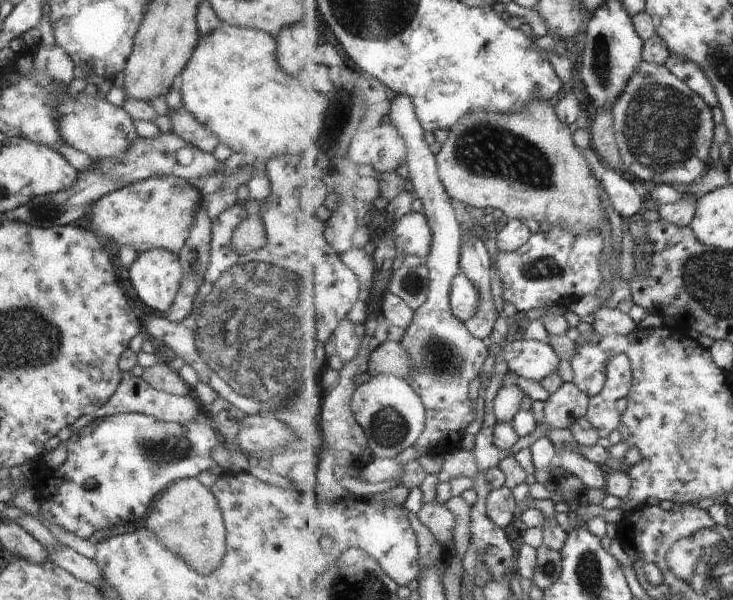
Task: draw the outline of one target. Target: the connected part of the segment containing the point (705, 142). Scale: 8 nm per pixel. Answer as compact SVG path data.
M642 62L640 70L634 74L626 92L622 94L613 109L615 130L620 150L629 169L629 176L637 183L647 180L659 184L694 184L710 168L711 153L715 144L717 125L712 107L695 91L689 83L674 74L667 64Z

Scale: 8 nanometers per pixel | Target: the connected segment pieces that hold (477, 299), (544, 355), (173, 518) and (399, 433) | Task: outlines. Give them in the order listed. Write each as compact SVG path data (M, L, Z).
M461 272L452 286L453 311L465 322L472 320L480 312L482 294L478 286Z
M528 339L508 341L504 348L509 370L524 378L542 382L560 370L562 358L551 343Z
M196 477L178 480L169 484L160 498L148 510L144 530L152 532L168 552L190 564L194 572L208 576L220 568L226 554L225 524L216 497Z
M393 374L371 376L368 382L358 388L352 408L352 415L358 418L368 435L370 448L381 459L394 460L408 448L417 446L428 422L428 409L422 395L418 394L413 383Z

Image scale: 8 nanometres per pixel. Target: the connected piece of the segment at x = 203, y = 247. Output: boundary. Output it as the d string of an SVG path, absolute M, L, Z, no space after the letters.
M202 205L196 210L188 240L177 254L183 274L178 294L176 294L174 302L166 314L168 320L174 324L180 324L192 312L196 293L210 264L211 236L210 218L206 214L205 206Z

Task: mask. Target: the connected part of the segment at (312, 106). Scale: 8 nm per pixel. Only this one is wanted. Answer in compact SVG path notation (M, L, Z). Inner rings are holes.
M220 23L216 30L199 38L178 79L183 106L206 128L209 128L234 153L244 153L257 162L266 162L276 156L301 156L310 166L318 156L322 134L332 106L331 95L314 87L303 87L296 77L288 76L277 60L276 41L273 35L239 26Z

